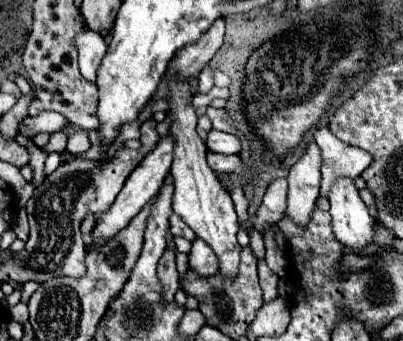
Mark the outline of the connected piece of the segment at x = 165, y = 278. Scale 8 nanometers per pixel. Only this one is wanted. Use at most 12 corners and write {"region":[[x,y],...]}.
{"region":[[168,247],[158,261],[164,297],[178,291],[176,247]]}

